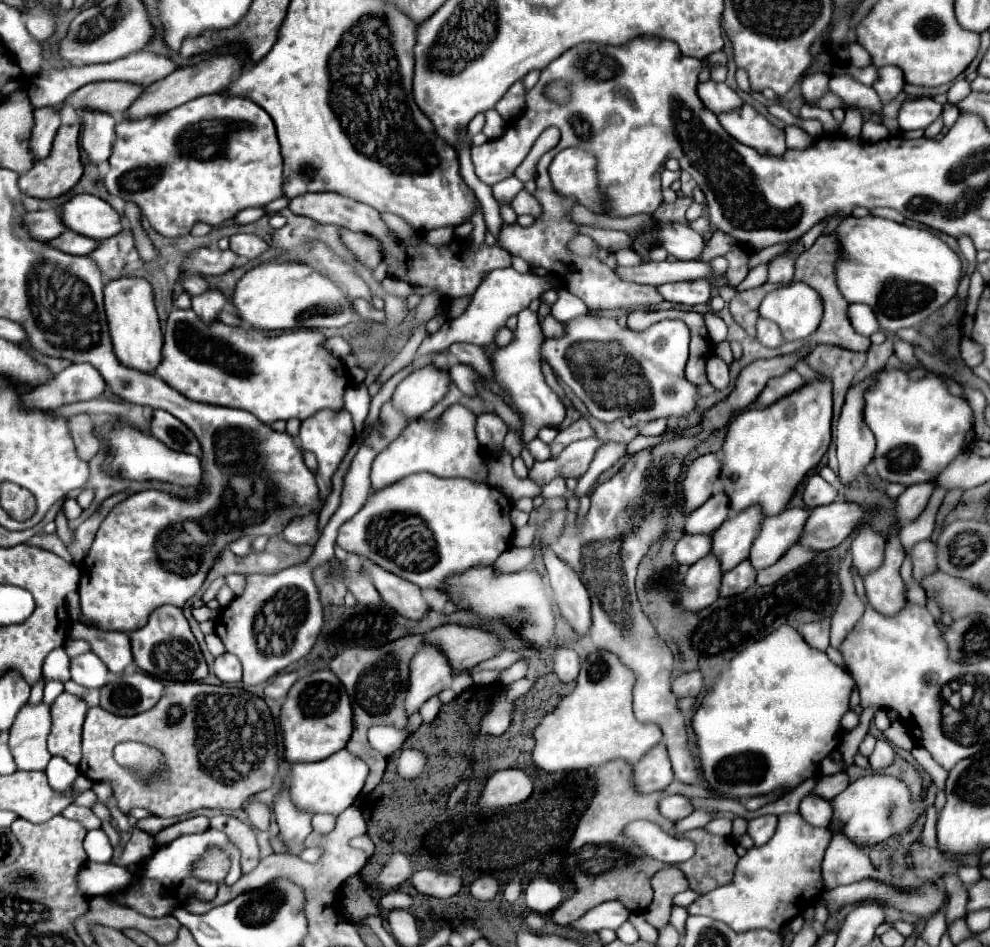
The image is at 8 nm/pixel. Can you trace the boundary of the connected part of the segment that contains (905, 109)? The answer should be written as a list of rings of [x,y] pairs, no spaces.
[[[918,98],[908,100],[902,104],[898,114],[900,130],[918,130],[928,128],[936,118],[942,114],[942,104],[934,102],[932,98]]]

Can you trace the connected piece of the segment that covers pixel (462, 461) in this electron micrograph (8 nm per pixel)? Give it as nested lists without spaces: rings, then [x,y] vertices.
[[[452,404],[440,418],[412,420],[398,440],[390,442],[372,464],[372,488],[384,488],[408,474],[430,472],[440,478],[468,478],[486,482],[486,456],[476,432],[476,414],[462,404]]]

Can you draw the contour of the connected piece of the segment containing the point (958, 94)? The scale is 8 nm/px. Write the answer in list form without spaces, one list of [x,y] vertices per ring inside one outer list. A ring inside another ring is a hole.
[[[956,80],[948,90],[948,102],[958,104],[958,100],[966,98],[970,94],[970,84],[966,80]]]

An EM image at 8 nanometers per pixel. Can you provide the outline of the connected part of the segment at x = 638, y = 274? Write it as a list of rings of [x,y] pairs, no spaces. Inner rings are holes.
[[[646,262],[634,268],[622,268],[618,266],[616,272],[622,280],[638,282],[638,284],[652,284],[662,286],[668,282],[692,282],[692,280],[708,280],[714,288],[728,286],[726,274],[716,274],[710,266],[710,262]]]

